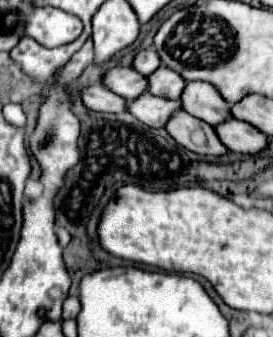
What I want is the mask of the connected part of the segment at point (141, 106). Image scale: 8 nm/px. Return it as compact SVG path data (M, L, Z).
M144 93L136 101L128 103L128 111L140 121L144 121L148 127L158 129L158 127L166 127L172 113L182 111L182 105L180 101L170 101L164 97L156 97L152 93Z

